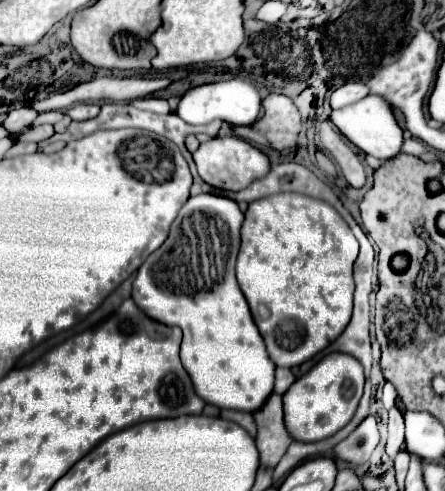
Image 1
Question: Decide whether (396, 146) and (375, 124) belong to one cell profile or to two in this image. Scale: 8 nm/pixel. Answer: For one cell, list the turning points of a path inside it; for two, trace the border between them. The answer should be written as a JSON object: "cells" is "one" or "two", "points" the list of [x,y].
{"cells":"one","points":[[385,135]]}

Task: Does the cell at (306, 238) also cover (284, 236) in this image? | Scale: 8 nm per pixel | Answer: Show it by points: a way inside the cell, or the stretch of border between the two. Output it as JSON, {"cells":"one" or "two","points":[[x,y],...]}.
{"cells":"one","points":[[295,237]]}

